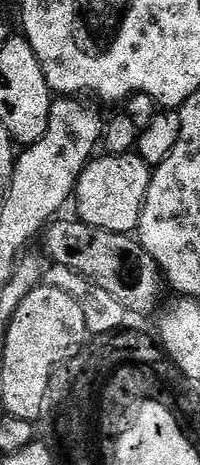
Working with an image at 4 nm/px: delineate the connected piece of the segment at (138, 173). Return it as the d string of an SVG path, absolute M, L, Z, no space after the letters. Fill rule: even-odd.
M139 153L130 154L104 154L93 157L88 166L80 173L80 179L76 182L74 195L74 207L78 213L79 221L94 228L105 229L106 232L131 235L139 227L142 208L146 200L146 192L150 188L153 167L142 160Z

